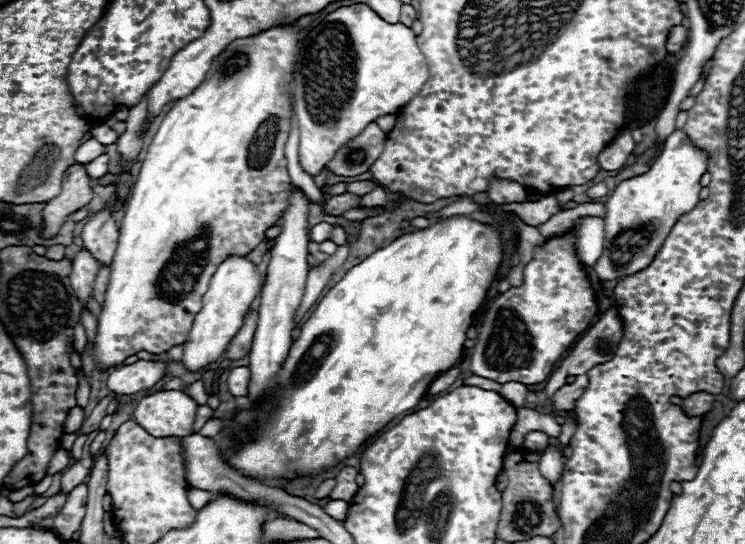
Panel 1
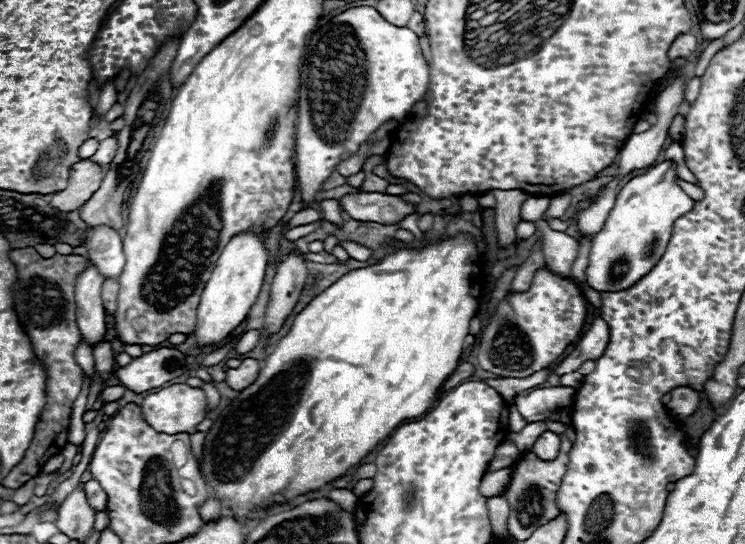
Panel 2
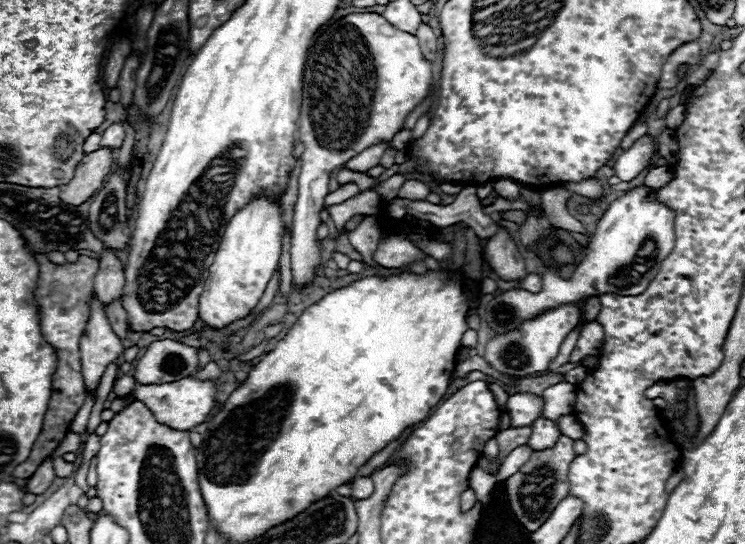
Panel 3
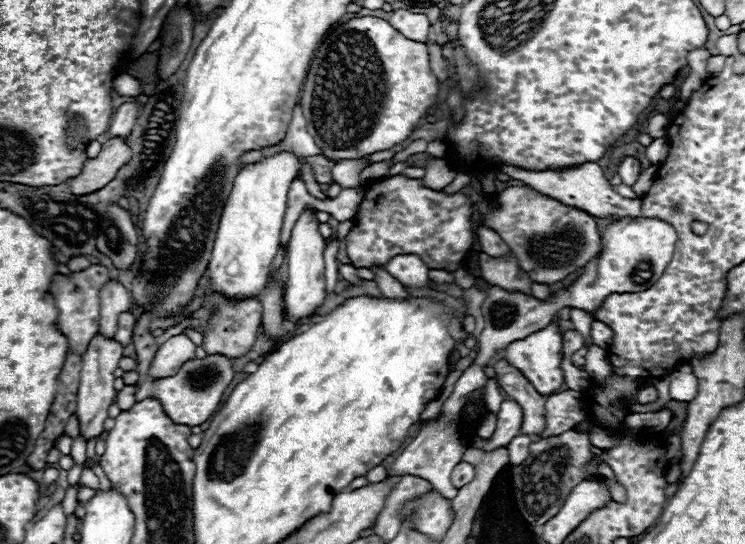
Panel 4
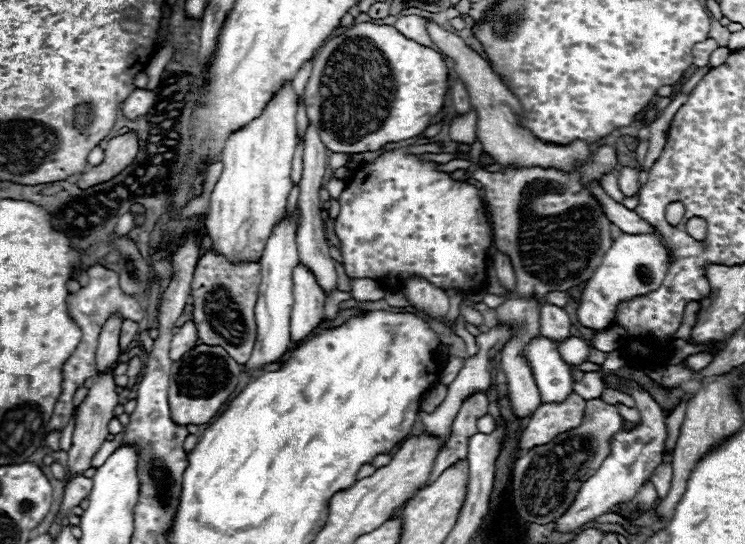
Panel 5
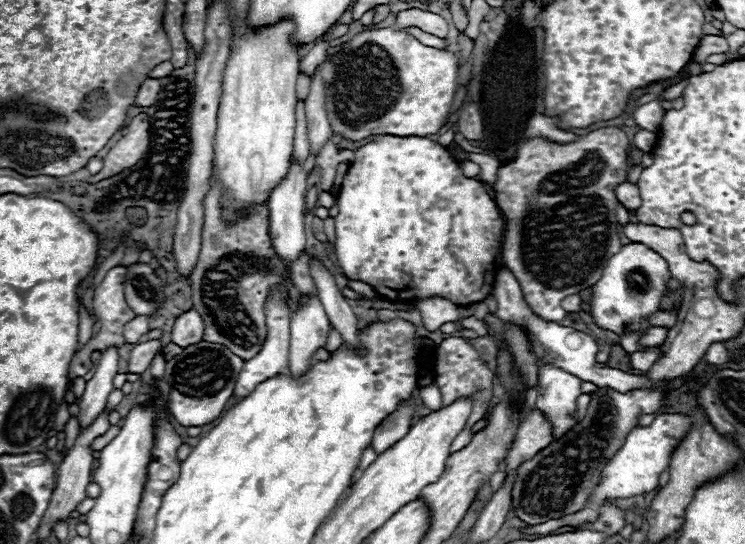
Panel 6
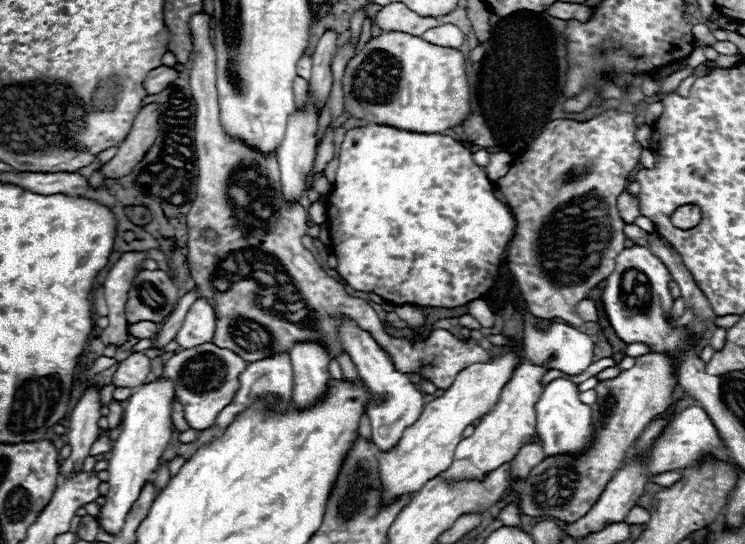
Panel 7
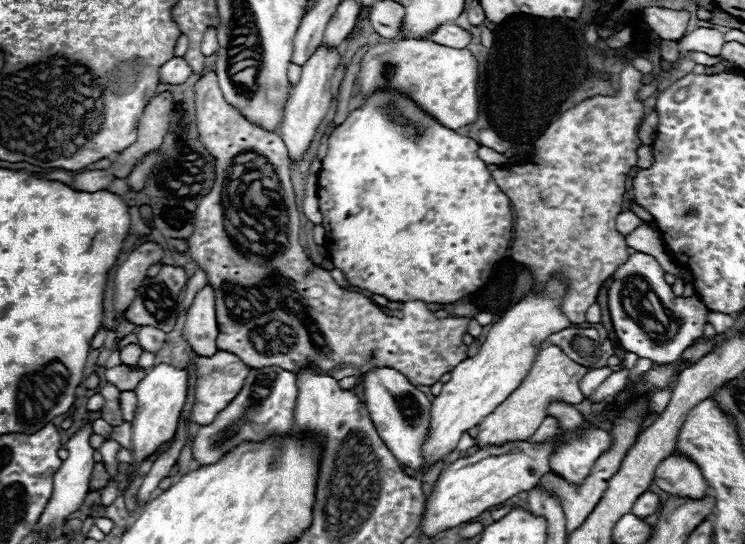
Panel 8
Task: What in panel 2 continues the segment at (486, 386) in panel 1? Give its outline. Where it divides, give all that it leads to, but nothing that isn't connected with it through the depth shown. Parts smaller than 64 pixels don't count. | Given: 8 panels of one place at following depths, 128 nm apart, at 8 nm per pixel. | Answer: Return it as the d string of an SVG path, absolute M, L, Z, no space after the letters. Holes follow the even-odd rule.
M540 370L528 378L488 378L486 384L496 388L496 392L500 392L500 396L504 396L506 402L510 402L510 398L516 394L516 392L524 392L528 388L534 388L538 384L542 384L548 376L550 376L552 370Z

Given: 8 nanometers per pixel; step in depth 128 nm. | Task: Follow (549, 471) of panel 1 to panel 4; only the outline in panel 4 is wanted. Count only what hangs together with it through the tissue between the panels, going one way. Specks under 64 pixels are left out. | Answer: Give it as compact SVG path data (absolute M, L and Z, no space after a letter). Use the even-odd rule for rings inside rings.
M504 360L494 364L494 370L498 386L522 406L524 418L520 432L530 436L540 436L546 428L546 418L544 418L546 398L534 390L534 386L524 378L524 374L518 368L508 366Z

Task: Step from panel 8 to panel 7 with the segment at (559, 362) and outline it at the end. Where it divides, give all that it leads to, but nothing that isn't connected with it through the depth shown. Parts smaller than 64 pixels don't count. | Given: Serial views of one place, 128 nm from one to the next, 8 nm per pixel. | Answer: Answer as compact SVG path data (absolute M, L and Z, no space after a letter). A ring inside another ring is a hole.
M520 364L510 382L506 384L506 388L502 390L494 410L490 410L488 414L484 414L480 418L480 422L476 424L476 430L470 438L464 438L456 452L454 452L454 460L452 466L444 472L446 480L482 480L488 472L496 470L498 466L502 466L504 462L510 462L516 452L526 444L524 440L532 434L536 434L536 412L534 412L534 404L540 398L540 392L544 390L544 386L540 384L540 378L548 372L548 368L544 366L534 366L534 364Z

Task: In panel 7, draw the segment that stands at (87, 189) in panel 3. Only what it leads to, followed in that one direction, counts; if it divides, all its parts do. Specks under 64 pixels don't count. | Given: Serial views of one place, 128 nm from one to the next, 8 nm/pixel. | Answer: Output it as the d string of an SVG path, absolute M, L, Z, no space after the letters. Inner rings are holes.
M148 104L144 106L134 122L132 128L128 132L128 136L124 138L124 142L118 146L118 152L112 160L108 160L100 172L106 178L120 178L126 176L148 152L148 148L152 148L156 134L158 134L158 104Z

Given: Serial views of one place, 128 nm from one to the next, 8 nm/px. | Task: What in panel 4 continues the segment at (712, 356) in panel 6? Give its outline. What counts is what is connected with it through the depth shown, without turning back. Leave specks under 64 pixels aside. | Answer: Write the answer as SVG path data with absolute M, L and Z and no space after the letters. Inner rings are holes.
M682 364L670 372L670 398L678 402L690 402L698 392L698 380L690 364Z

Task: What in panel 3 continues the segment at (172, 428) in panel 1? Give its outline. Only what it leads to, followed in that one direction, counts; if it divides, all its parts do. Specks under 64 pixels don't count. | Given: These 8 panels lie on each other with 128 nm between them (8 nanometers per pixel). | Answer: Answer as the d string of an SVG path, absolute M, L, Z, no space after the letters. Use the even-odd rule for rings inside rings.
M192 376L178 382L150 384L136 388L136 400L144 402L160 424L166 424L174 430L192 430L194 426L206 422L214 406L214 396L216 396L216 382L200 382L194 380Z

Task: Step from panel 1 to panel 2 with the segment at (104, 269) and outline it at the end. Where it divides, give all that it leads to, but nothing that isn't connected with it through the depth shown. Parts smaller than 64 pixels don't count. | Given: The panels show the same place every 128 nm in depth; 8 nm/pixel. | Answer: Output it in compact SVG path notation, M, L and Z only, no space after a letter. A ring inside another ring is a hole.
M106 278L102 282L102 306L110 314L116 310L116 294L118 294L118 282L116 282L116 278Z

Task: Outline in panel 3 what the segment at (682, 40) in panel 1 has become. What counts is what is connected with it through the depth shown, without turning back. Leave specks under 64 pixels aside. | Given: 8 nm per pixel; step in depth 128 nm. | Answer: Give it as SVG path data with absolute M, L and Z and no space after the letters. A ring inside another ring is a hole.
M686 42L680 48L676 48L670 58L666 60L666 66L680 66L680 64L698 64L702 58L702 50L696 42Z

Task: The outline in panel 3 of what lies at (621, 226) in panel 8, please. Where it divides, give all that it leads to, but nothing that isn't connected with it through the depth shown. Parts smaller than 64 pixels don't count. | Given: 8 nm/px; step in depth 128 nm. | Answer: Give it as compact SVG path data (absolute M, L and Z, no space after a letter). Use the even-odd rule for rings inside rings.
M642 136L628 150L620 152L620 156L614 162L614 174L622 182L628 182L636 178L642 170L650 168L650 162L654 156L656 156L656 138Z

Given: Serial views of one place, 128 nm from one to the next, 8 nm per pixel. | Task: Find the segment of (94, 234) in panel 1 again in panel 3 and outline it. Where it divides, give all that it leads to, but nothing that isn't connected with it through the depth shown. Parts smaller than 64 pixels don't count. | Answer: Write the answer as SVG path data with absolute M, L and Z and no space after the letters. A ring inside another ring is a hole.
M104 248L104 254L98 258L98 272L94 278L96 294L100 296L100 302L108 306L114 298L122 296L126 278L124 278L124 266L118 260L116 252L112 248Z

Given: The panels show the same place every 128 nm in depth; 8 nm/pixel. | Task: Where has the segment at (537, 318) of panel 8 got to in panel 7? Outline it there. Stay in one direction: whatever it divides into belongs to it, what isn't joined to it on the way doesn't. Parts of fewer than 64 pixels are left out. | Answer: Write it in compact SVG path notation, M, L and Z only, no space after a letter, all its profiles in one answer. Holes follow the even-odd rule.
M504 352L498 358L490 358L488 364L472 364L456 376L452 388L448 388L444 396L424 406L418 422L404 430L398 444L378 456L378 474L382 482L384 504L392 504L404 494L416 494L428 480L450 468L454 450L462 440L462 430L492 410L492 406L500 398L502 388L512 378L516 364L516 352Z

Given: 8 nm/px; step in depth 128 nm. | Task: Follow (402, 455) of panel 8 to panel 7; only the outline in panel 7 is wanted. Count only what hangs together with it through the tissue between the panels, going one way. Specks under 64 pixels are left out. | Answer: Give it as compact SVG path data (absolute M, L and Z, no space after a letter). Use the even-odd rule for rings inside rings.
M350 318L342 320L338 328L338 338L344 350L350 354L352 362L356 364L360 378L364 380L364 384L368 384L368 390L378 400L376 406L368 408L368 418L372 424L372 440L380 450L388 450L398 444L404 428L412 426L420 418L422 408L424 408L422 392L416 388L416 384L406 374L394 368L394 364L390 362L386 352L380 348L380 344L366 330L358 328L354 320Z

